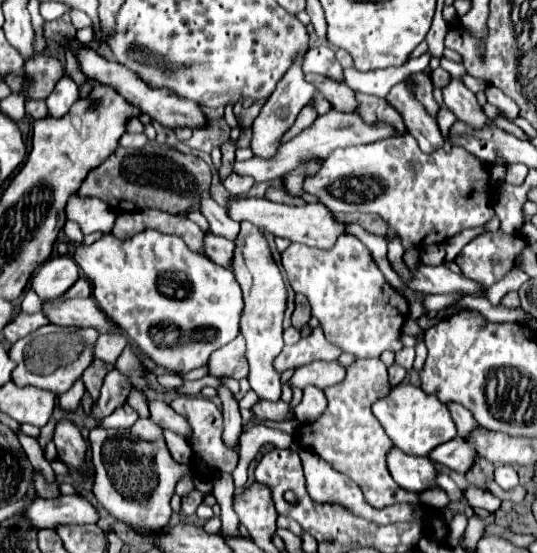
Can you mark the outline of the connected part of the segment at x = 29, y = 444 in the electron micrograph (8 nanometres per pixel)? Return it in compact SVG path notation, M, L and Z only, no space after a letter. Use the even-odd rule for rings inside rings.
M18 432L18 438L20 438L20 444L22 444L22 448L26 450L32 466L34 466L36 470L44 472L44 478L46 478L46 480L52 480L52 478L54 478L54 470L52 470L52 466L46 462L40 444L38 444L34 438L26 436L24 432Z

